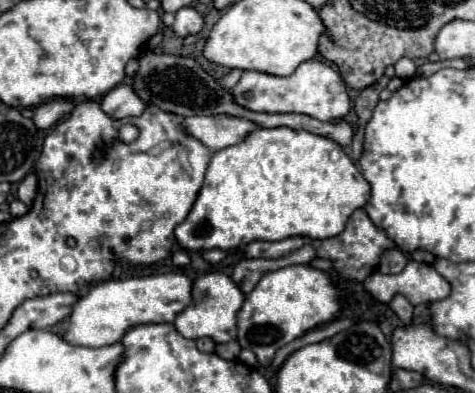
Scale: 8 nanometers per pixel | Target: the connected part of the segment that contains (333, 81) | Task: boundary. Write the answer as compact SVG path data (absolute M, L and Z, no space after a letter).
M312 59L302 63L290 77L276 77L258 71L244 71L240 81L230 89L234 103L258 113L304 113L320 121L338 121L350 109L346 85L336 69L324 61Z

